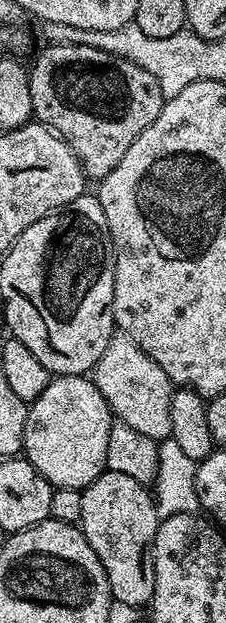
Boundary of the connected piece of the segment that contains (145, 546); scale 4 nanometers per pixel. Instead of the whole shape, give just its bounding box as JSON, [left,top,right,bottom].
[81,471,159,607]

